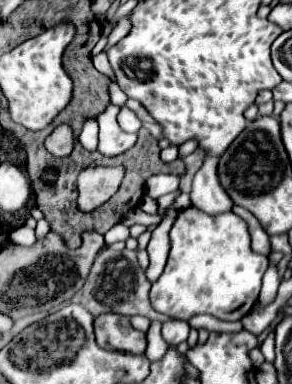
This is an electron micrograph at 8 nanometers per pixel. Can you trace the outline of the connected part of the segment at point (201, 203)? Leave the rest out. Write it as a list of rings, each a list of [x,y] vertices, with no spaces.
[[[206,156],[204,166],[194,176],[194,184],[190,192],[192,206],[212,216],[228,212],[232,208],[230,196],[222,190],[218,182],[216,166],[218,166],[218,156]]]

